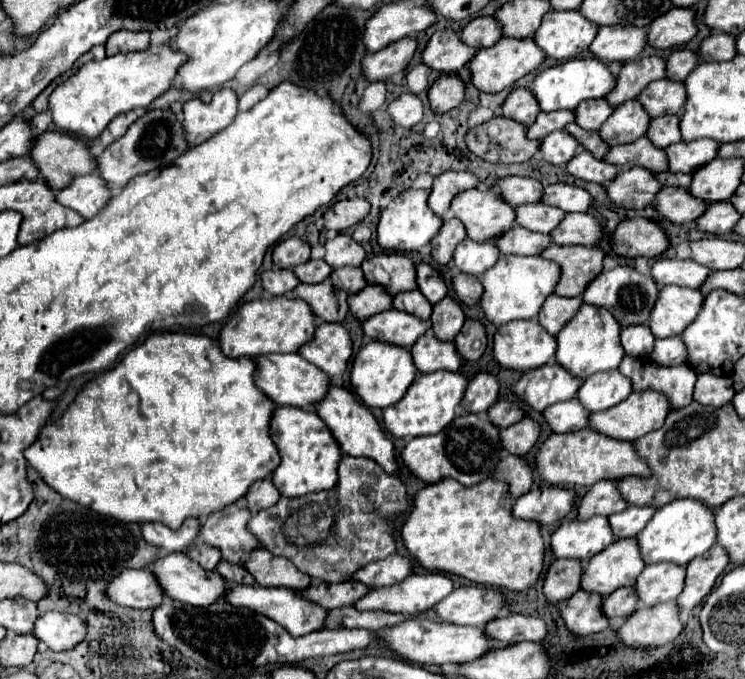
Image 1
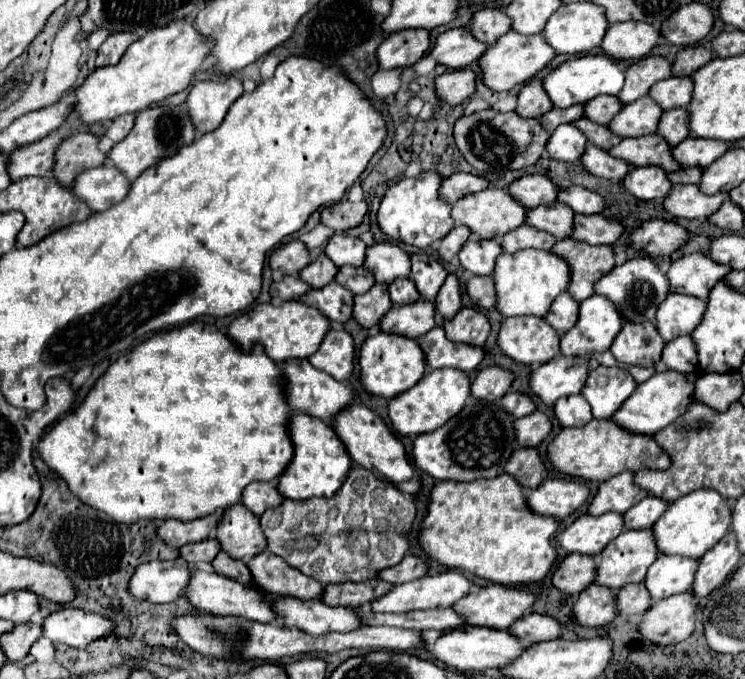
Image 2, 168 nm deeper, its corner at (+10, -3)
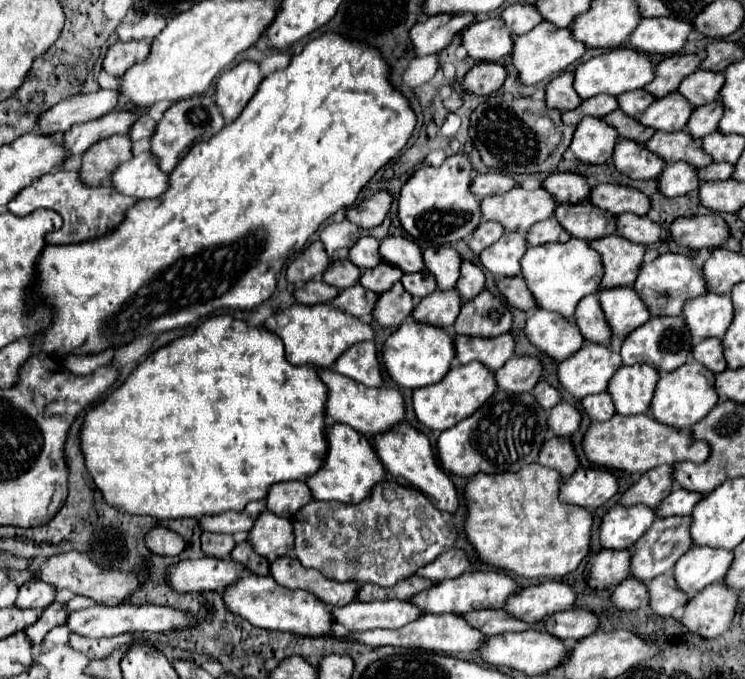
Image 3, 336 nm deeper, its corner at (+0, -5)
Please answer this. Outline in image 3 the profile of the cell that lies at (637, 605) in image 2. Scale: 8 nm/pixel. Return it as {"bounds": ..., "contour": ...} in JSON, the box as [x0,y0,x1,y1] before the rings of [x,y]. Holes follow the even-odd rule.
{"bounds":[648,573,690,615],"contour":[[[664,573],[648,581],[648,593],[656,615],[674,615],[682,611],[682,607],[690,601],[690,595],[678,587],[672,573]]]}

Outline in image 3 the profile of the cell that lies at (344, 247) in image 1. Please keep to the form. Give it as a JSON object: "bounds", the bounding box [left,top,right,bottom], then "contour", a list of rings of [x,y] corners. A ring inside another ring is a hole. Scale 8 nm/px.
{"bounds":[350,237,382,269],"contour":[[[362,237],[350,249],[350,261],[354,261],[354,265],[358,265],[362,269],[380,265],[382,257],[378,253],[378,247],[380,247],[380,241],[376,237]]]}

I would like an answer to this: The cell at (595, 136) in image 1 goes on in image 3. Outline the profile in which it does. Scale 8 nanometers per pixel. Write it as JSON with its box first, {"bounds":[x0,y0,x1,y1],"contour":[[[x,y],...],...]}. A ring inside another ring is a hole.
{"bounds":[604,109,656,143],"contour":[[[616,109],[614,113],[608,113],[608,115],[604,117],[604,121],[608,121],[610,125],[614,125],[614,127],[618,129],[620,137],[628,137],[628,139],[640,141],[640,143],[648,141],[648,139],[656,133],[656,129],[644,127],[642,123],[638,123],[634,117],[628,117],[628,115],[626,115],[624,111],[620,111],[620,109]]]}

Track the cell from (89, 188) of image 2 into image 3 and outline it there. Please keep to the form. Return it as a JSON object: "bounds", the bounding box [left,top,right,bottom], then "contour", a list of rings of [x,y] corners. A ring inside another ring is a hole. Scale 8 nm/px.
{"bounds":[108,151,168,199],"contour":[[[144,151],[130,161],[122,163],[118,171],[108,179],[108,183],[114,189],[120,189],[120,193],[148,199],[148,197],[160,197],[168,189],[168,177],[160,167],[156,157],[150,151]]]}

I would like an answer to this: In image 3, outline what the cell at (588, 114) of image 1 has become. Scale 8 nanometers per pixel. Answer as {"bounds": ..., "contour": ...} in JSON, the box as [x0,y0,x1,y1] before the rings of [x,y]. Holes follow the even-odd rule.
{"bounds":[618,89,656,117],"contour":[[[636,89],[636,91],[628,91],[628,93],[618,95],[620,109],[626,111],[626,115],[630,115],[630,117],[642,115],[652,105],[654,99],[656,97],[652,93],[648,93],[646,89]]]}

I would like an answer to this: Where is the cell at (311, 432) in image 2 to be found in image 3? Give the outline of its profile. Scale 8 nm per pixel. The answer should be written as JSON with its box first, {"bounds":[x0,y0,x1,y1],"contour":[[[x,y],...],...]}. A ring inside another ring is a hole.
{"bounds":[306,423,386,503],"contour":[[[334,423],[328,431],[328,457],[318,473],[306,479],[314,499],[320,501],[342,501],[342,503],[360,503],[370,497],[378,481],[386,481],[386,469],[380,463],[372,439],[354,431],[350,425]]]}

